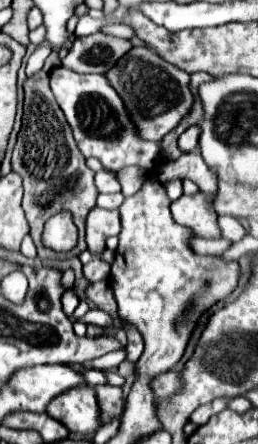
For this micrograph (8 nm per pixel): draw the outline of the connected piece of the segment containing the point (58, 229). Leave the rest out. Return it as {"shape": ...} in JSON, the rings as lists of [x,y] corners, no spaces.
{"shape":[[[62,211],[54,218],[50,218],[46,222],[44,234],[42,234],[44,244],[58,252],[72,250],[76,246],[76,238],[78,238],[78,230],[76,230],[68,211]]]}

